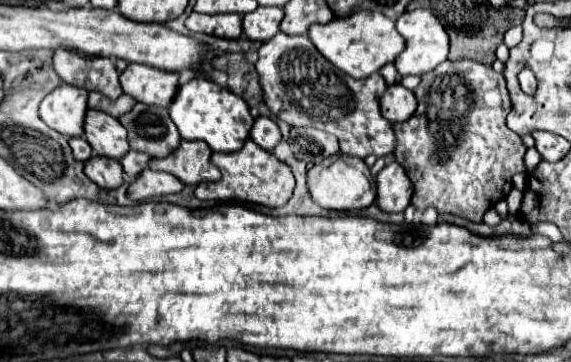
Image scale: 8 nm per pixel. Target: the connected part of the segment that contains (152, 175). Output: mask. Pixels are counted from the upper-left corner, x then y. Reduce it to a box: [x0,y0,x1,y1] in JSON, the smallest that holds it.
[127,170,183,202]

